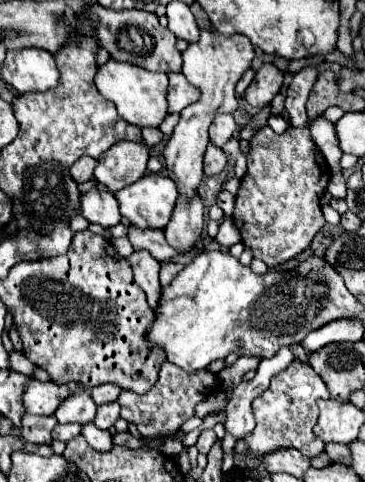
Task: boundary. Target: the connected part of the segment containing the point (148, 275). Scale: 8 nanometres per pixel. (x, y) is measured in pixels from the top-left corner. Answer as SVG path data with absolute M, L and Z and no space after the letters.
M145 250L133 252L127 260L133 266L133 274L135 274L137 284L147 294L149 306L153 310L157 310L159 308L159 300L161 300L161 284L159 284L159 268L161 268L161 264Z

